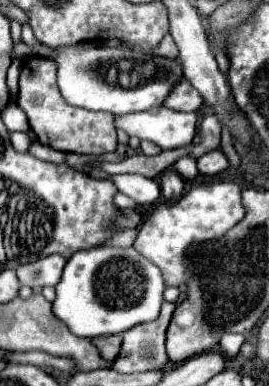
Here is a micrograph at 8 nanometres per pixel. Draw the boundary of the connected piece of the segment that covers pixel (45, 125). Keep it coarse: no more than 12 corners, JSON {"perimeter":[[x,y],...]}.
{"perimeter":[[22,65],[18,105],[42,145],[116,149],[112,115],[64,103],[56,65]]}

